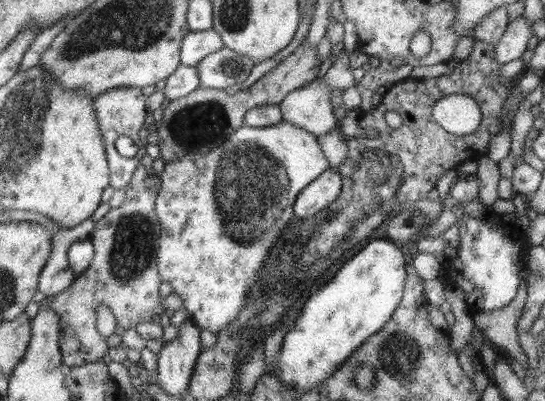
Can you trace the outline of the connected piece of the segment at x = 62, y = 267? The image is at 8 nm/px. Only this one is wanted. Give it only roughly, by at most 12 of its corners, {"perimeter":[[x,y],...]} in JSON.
{"perimeter":[[89,218],[51,233],[52,252],[38,279],[47,297],[65,291],[76,278],[68,249],[89,239]]}

